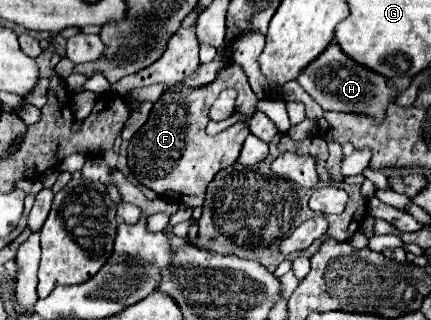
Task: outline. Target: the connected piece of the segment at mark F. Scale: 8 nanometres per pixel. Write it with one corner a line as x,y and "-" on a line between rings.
230,64
230,68
226,68
226,72
222,72
222,76
218,76
218,80
214,80
214,84
208,84
206,88
194,90
178,82
162,94
162,98
154,104
148,122
132,136
128,144
128,166
140,184
154,190
162,198
170,198
190,208
204,204
206,186
222,168
236,162
242,144
250,134
246,132
244,122
238,122
236,126
216,136
208,136
204,132
208,124
210,104
224,88
234,88
238,92
236,112
242,112
248,118
254,116
254,104
258,102
258,98
252,92
248,78
238,64

